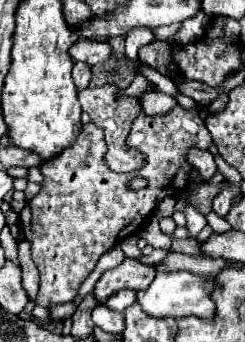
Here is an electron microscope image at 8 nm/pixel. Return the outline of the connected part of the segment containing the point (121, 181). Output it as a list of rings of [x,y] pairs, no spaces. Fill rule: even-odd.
[[[176,105],[172,111],[154,117],[140,111],[138,119],[132,123],[128,145],[146,155],[146,167],[134,173],[110,171],[104,161],[104,131],[98,125],[88,123],[82,127],[72,147],[40,165],[44,187],[20,213],[24,239],[32,243],[32,261],[40,271],[36,305],[48,307],[74,301],[78,287],[108,249],[124,237],[138,233],[164,197],[182,195],[190,183],[190,173],[194,171],[186,157],[188,149],[200,147],[208,151],[212,139],[198,109]],[[134,177],[144,177],[148,185],[140,191],[130,189],[130,181]]]

